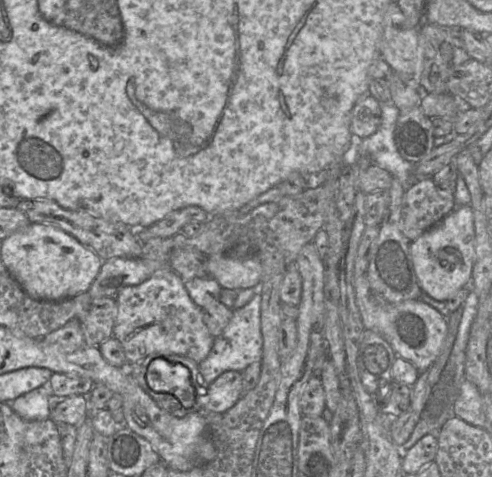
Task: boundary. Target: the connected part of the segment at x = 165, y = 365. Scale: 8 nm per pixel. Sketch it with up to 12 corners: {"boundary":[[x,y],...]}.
{"boundary":[[156,358],[146,380],[155,392],[174,395],[186,409],[196,403],[190,371]]}

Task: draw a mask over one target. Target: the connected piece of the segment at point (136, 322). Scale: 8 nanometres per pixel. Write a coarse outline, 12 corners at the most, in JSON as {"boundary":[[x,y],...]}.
{"boundary":[[172,269],[115,297],[113,336],[133,365],[197,364],[214,337]]}

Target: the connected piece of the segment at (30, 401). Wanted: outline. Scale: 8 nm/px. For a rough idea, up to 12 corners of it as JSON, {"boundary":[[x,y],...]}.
{"boundary":[[48,381],[9,404],[24,420],[47,420],[61,402]]}

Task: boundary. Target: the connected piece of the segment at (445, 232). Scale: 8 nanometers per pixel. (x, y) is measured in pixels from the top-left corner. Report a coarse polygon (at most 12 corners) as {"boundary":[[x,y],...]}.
{"boundary":[[471,206],[410,243],[420,286],[445,302],[475,262]]}

